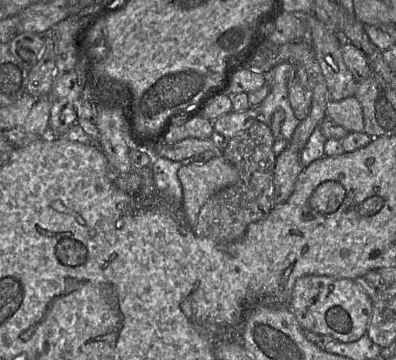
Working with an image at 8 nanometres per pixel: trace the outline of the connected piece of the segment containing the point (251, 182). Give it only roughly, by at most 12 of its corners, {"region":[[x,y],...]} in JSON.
{"region":[[267,124],[226,141],[235,184],[201,207],[197,237],[230,243],[273,208]]}

